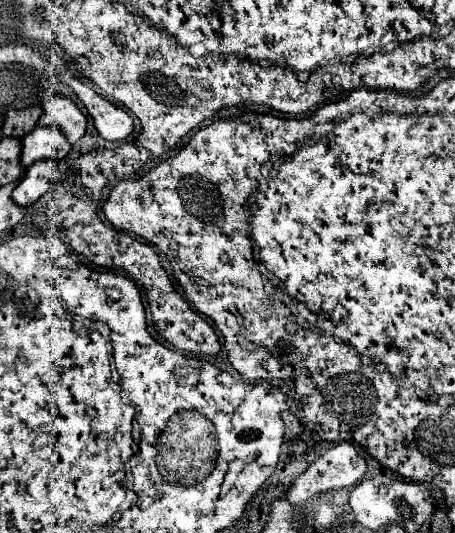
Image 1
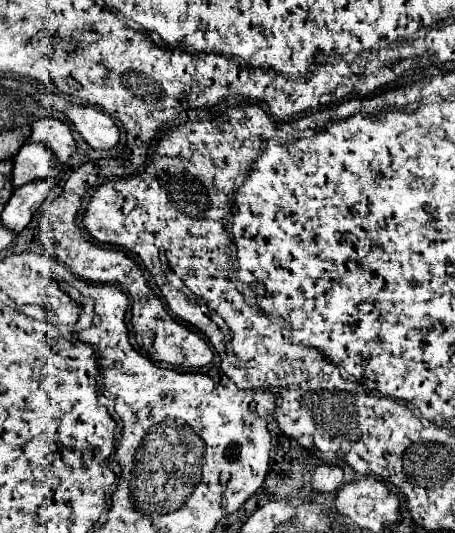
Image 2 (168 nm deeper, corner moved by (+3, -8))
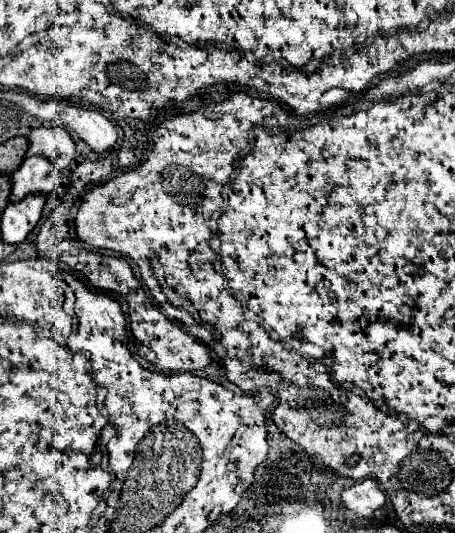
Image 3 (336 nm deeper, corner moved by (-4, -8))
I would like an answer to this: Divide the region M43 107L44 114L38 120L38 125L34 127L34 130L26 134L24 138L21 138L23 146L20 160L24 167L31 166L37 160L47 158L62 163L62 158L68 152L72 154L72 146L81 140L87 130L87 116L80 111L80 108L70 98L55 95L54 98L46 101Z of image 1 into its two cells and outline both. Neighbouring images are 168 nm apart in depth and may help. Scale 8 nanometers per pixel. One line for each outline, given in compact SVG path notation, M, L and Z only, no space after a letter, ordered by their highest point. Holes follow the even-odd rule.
M55 95L43 104L44 114L38 126L56 126L73 146L85 135L87 116L70 98Z
M35 126L24 138L21 138L20 160L24 167L31 166L37 160L52 159L62 163L62 158L72 154L72 146L66 136L56 126Z

